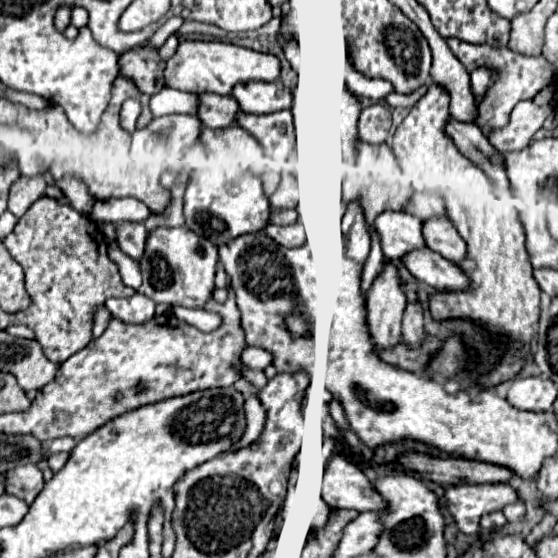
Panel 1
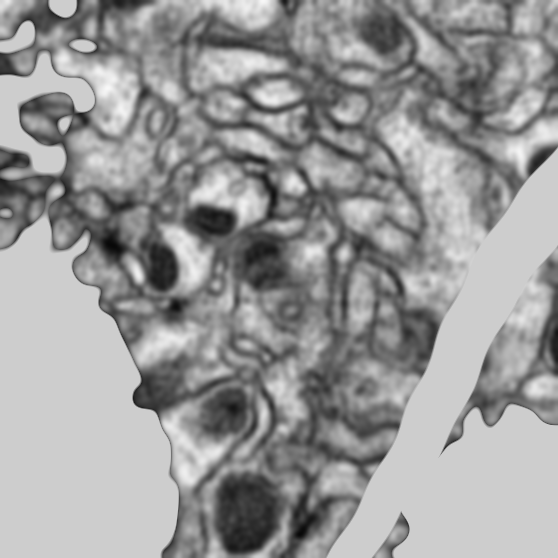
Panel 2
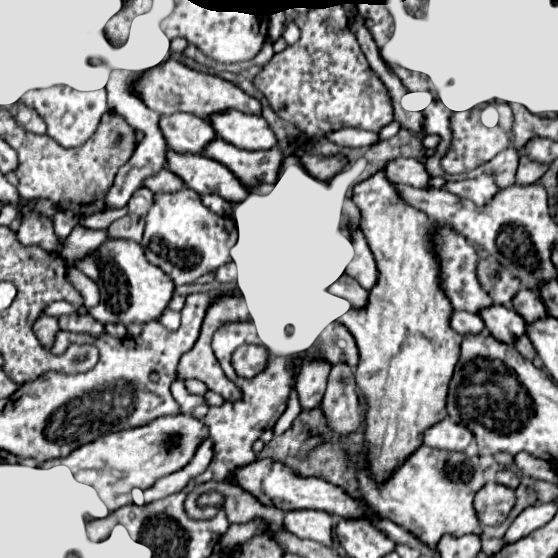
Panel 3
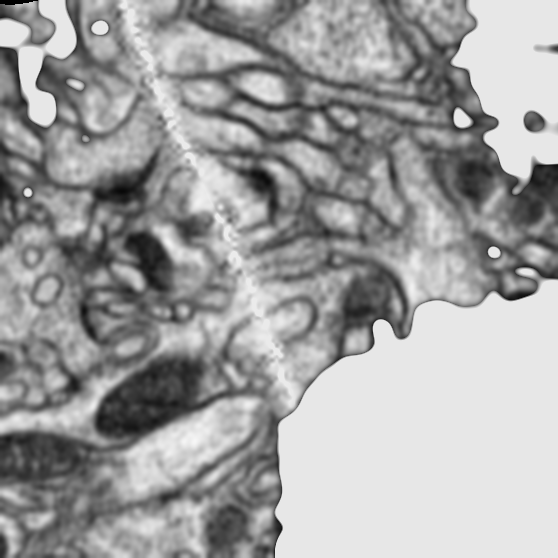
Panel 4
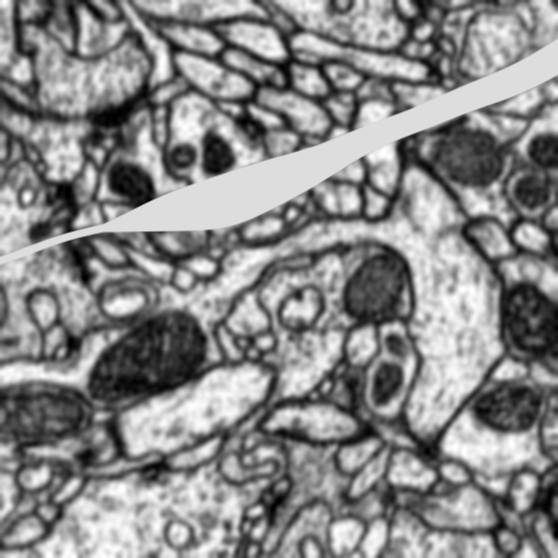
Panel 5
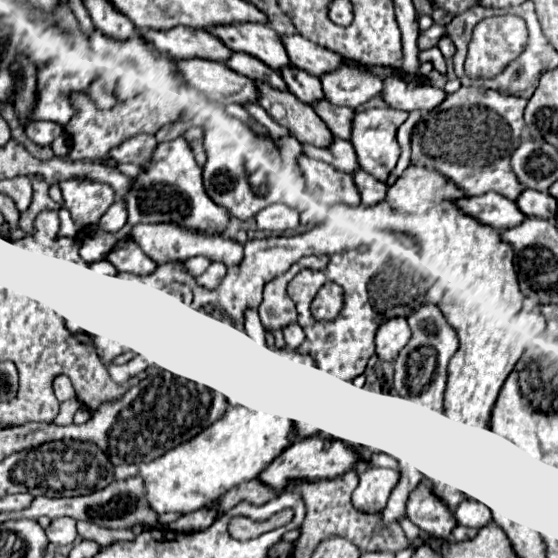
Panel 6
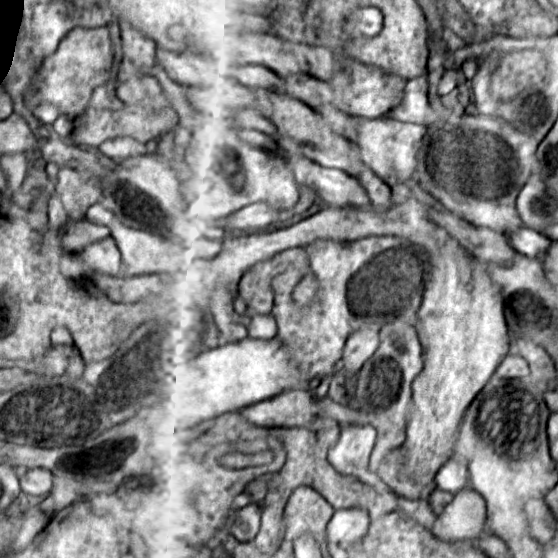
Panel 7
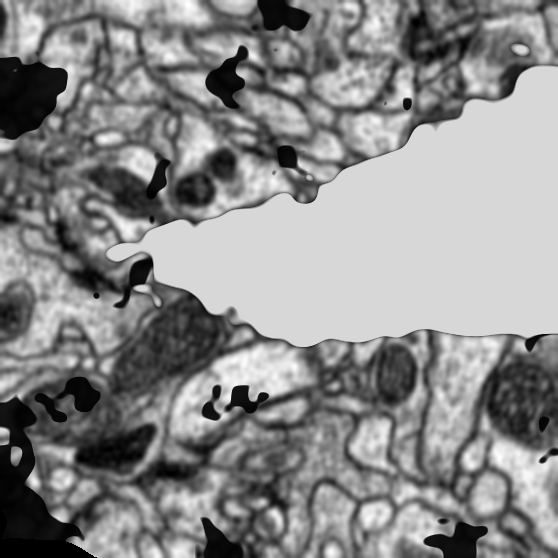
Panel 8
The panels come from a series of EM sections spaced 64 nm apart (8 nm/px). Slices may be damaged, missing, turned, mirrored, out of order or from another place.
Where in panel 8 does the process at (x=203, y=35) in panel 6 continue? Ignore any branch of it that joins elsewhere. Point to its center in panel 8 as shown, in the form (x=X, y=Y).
(x=162, y=49)

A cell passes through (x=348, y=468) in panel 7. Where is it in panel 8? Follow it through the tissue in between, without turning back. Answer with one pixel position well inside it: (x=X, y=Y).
(x=370, y=442)

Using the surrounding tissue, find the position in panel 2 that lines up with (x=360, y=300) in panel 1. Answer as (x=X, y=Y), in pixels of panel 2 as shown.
(x=336, y=283)

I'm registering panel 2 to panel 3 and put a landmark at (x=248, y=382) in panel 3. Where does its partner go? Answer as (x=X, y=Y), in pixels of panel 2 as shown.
(x=293, y=333)

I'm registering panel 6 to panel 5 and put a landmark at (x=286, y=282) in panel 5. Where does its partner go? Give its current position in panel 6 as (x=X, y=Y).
(x=311, y=276)

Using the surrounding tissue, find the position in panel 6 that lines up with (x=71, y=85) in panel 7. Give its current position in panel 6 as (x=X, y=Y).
(x=67, y=100)

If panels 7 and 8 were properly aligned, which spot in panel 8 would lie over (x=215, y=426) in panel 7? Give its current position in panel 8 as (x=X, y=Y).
(x=233, y=430)

